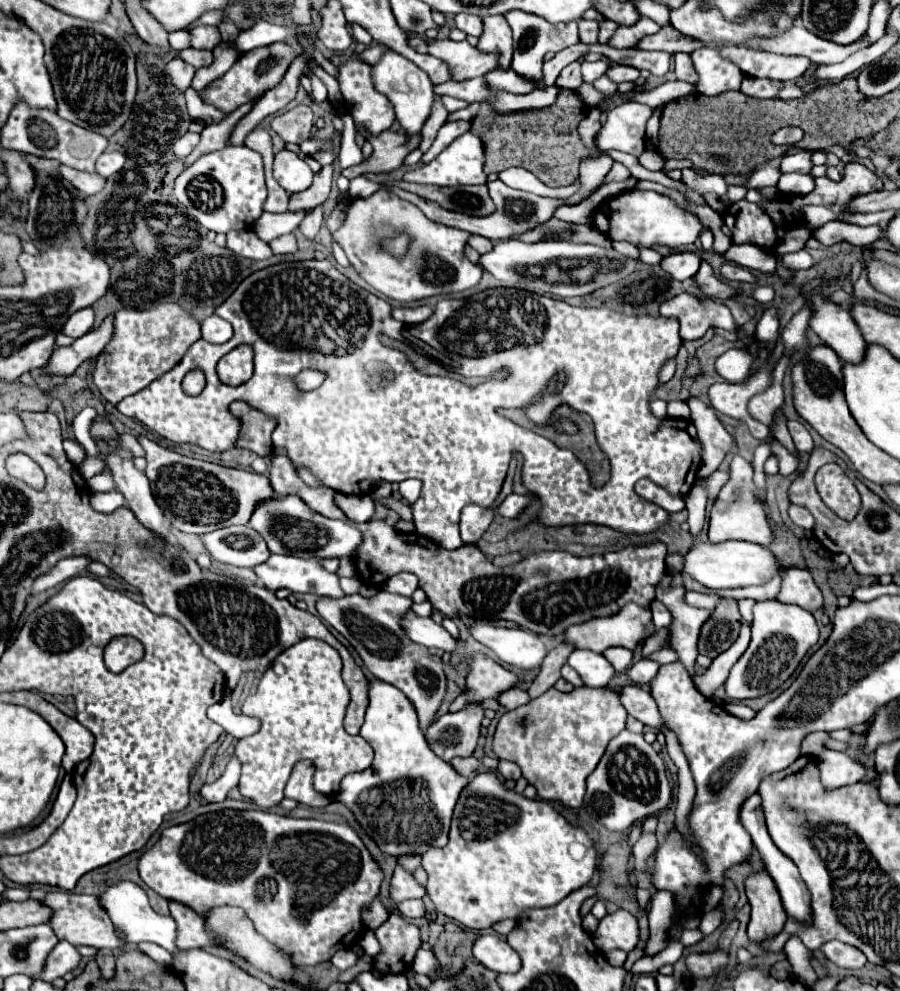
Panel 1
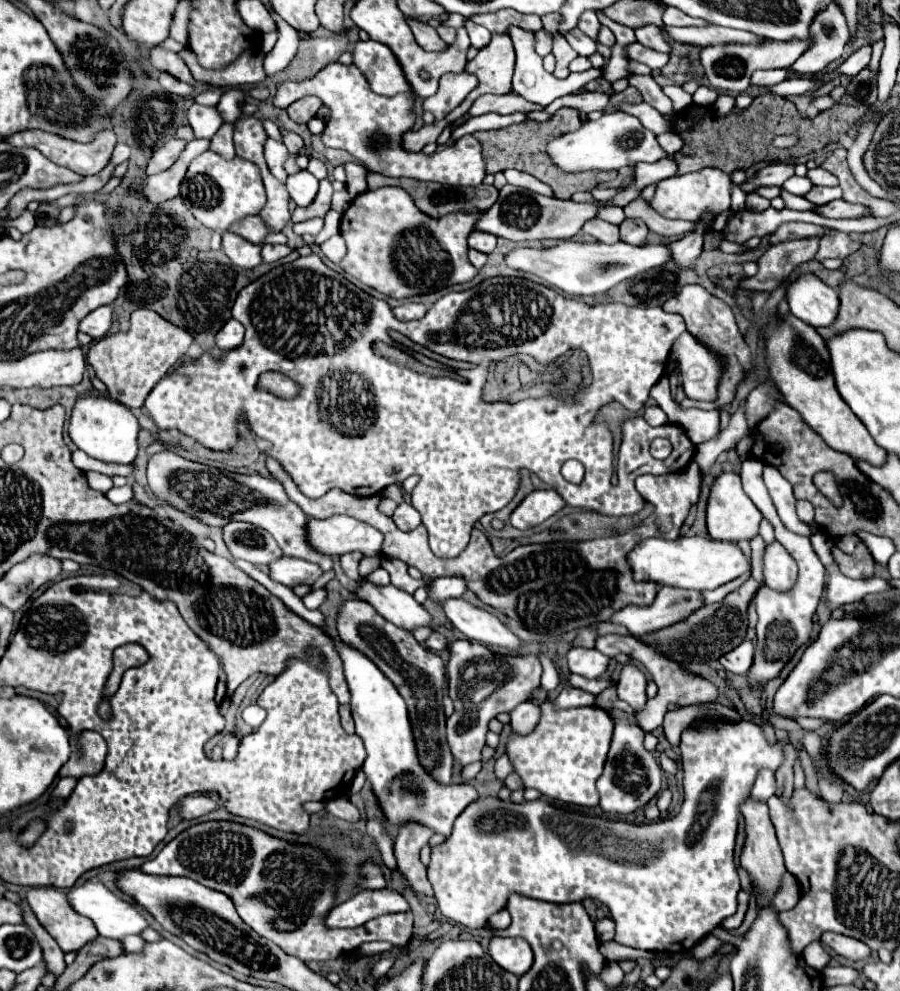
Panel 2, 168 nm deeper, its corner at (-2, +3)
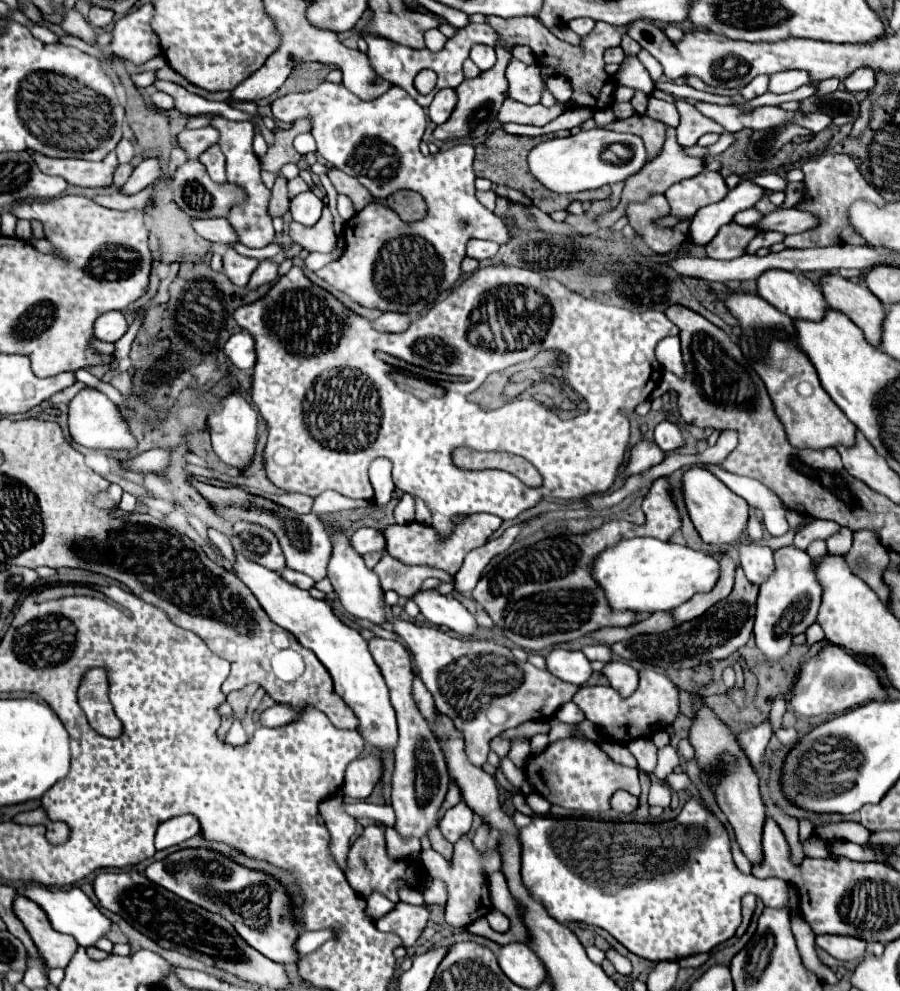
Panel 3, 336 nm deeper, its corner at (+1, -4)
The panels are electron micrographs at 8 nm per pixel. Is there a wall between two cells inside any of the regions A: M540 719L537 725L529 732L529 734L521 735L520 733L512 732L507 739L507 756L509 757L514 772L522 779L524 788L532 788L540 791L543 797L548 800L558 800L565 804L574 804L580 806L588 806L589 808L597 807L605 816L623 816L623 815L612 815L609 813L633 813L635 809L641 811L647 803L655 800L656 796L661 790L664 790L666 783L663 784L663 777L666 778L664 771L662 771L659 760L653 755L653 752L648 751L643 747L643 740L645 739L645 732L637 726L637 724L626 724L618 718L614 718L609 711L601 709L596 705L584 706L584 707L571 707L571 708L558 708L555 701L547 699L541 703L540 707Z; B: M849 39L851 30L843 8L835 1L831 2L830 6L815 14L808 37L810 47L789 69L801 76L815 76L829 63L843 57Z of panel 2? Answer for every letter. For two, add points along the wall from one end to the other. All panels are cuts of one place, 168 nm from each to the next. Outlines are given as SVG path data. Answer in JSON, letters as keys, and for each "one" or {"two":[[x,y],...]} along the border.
{"A":{"two":[[614,718],[606,758],[602,771],[595,780],[597,806]]},"B":"one"}

